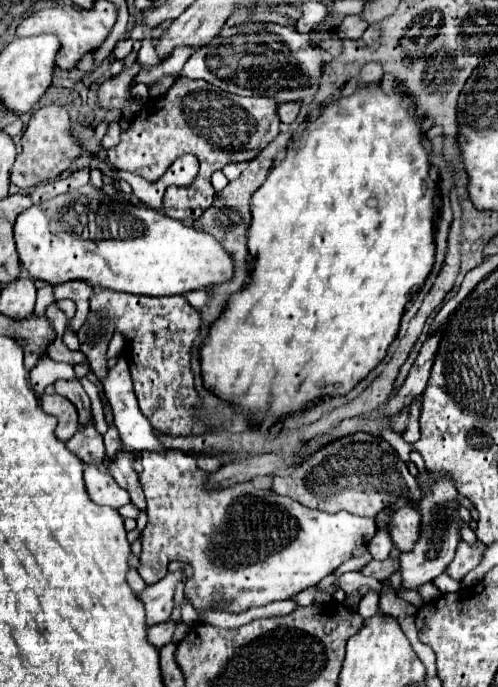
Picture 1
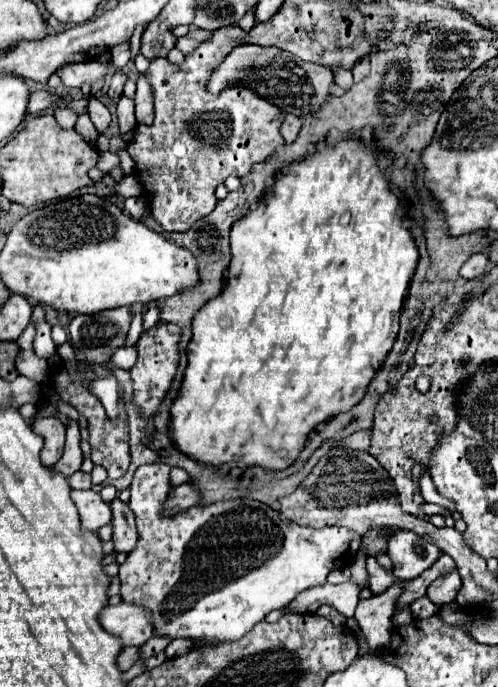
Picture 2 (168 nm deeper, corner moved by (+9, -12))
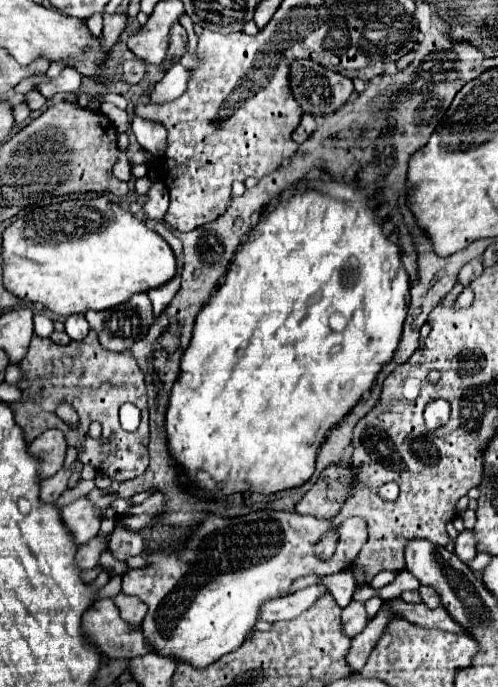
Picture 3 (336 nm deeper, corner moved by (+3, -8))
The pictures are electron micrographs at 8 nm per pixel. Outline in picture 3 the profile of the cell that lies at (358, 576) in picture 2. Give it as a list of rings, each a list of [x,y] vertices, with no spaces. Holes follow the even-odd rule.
[[[313,584],[291,596],[279,596],[279,598],[265,600],[259,610],[259,620],[273,624],[279,620],[289,620],[293,616],[299,616],[325,592],[327,592],[327,588],[323,584]]]

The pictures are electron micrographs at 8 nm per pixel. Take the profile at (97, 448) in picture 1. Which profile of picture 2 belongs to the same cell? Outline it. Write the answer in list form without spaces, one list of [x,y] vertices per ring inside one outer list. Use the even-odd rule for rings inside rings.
[[[77,470],[73,476],[69,476],[69,484],[71,484],[71,488],[79,488],[79,490],[91,488],[91,474]]]

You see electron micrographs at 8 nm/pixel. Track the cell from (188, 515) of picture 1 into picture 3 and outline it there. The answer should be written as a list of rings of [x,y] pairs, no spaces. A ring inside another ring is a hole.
[[[259,510],[241,518],[219,518],[209,516],[197,532],[187,538],[187,542],[173,542],[173,530],[167,526],[155,526],[151,530],[153,542],[163,548],[171,548],[175,554],[165,554],[159,550],[151,550],[145,558],[151,560],[151,566],[141,570],[129,570],[123,576],[123,592],[129,596],[139,596],[147,604],[147,616],[141,624],[145,640],[153,646],[153,652],[161,656],[173,656],[175,662],[187,662],[193,668],[205,668],[219,660],[223,654],[233,652],[243,640],[247,630],[251,630],[257,622],[257,612],[267,598],[277,598],[287,594],[289,586],[307,574],[333,574],[351,566],[357,558],[361,546],[367,542],[367,522],[363,518],[349,518],[337,530],[339,542],[337,552],[329,558],[329,562],[319,560],[313,554],[317,540],[329,532],[329,520],[317,520],[313,516],[301,516],[297,512],[275,512],[275,510]]]

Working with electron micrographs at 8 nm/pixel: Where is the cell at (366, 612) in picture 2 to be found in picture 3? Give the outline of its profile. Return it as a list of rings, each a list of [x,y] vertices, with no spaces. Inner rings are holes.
[[[351,600],[351,604],[341,612],[341,624],[343,624],[343,634],[349,638],[355,638],[359,632],[363,632],[363,628],[367,626],[365,604]]]

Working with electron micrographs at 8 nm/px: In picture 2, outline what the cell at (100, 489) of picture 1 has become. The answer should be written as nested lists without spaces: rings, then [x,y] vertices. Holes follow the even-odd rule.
[[[73,490],[71,500],[75,502],[79,516],[81,516],[81,526],[85,530],[97,532],[101,526],[111,522],[111,506],[99,496],[95,490]]]

